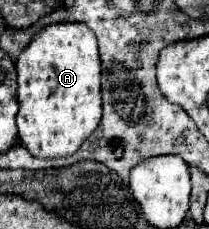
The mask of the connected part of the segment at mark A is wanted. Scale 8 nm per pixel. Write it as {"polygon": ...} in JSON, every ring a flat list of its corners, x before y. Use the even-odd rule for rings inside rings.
{"polygon":[[55,22,41,28,23,48,17,66,17,128,19,142,35,158,57,158,73,154,83,140,97,128,101,120,101,60,97,54,97,38,79,22]]}

